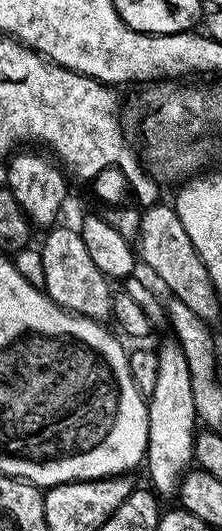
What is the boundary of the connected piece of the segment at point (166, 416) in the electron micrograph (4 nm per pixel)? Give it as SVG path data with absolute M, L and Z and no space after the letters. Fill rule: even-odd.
M168 338L156 352L158 378L154 394L146 398L148 405L148 451L146 469L152 479L151 487L157 493L177 491L185 472L193 463L192 447L198 431L198 417L194 406L194 386L190 386L190 366L186 366L186 354L175 338Z

